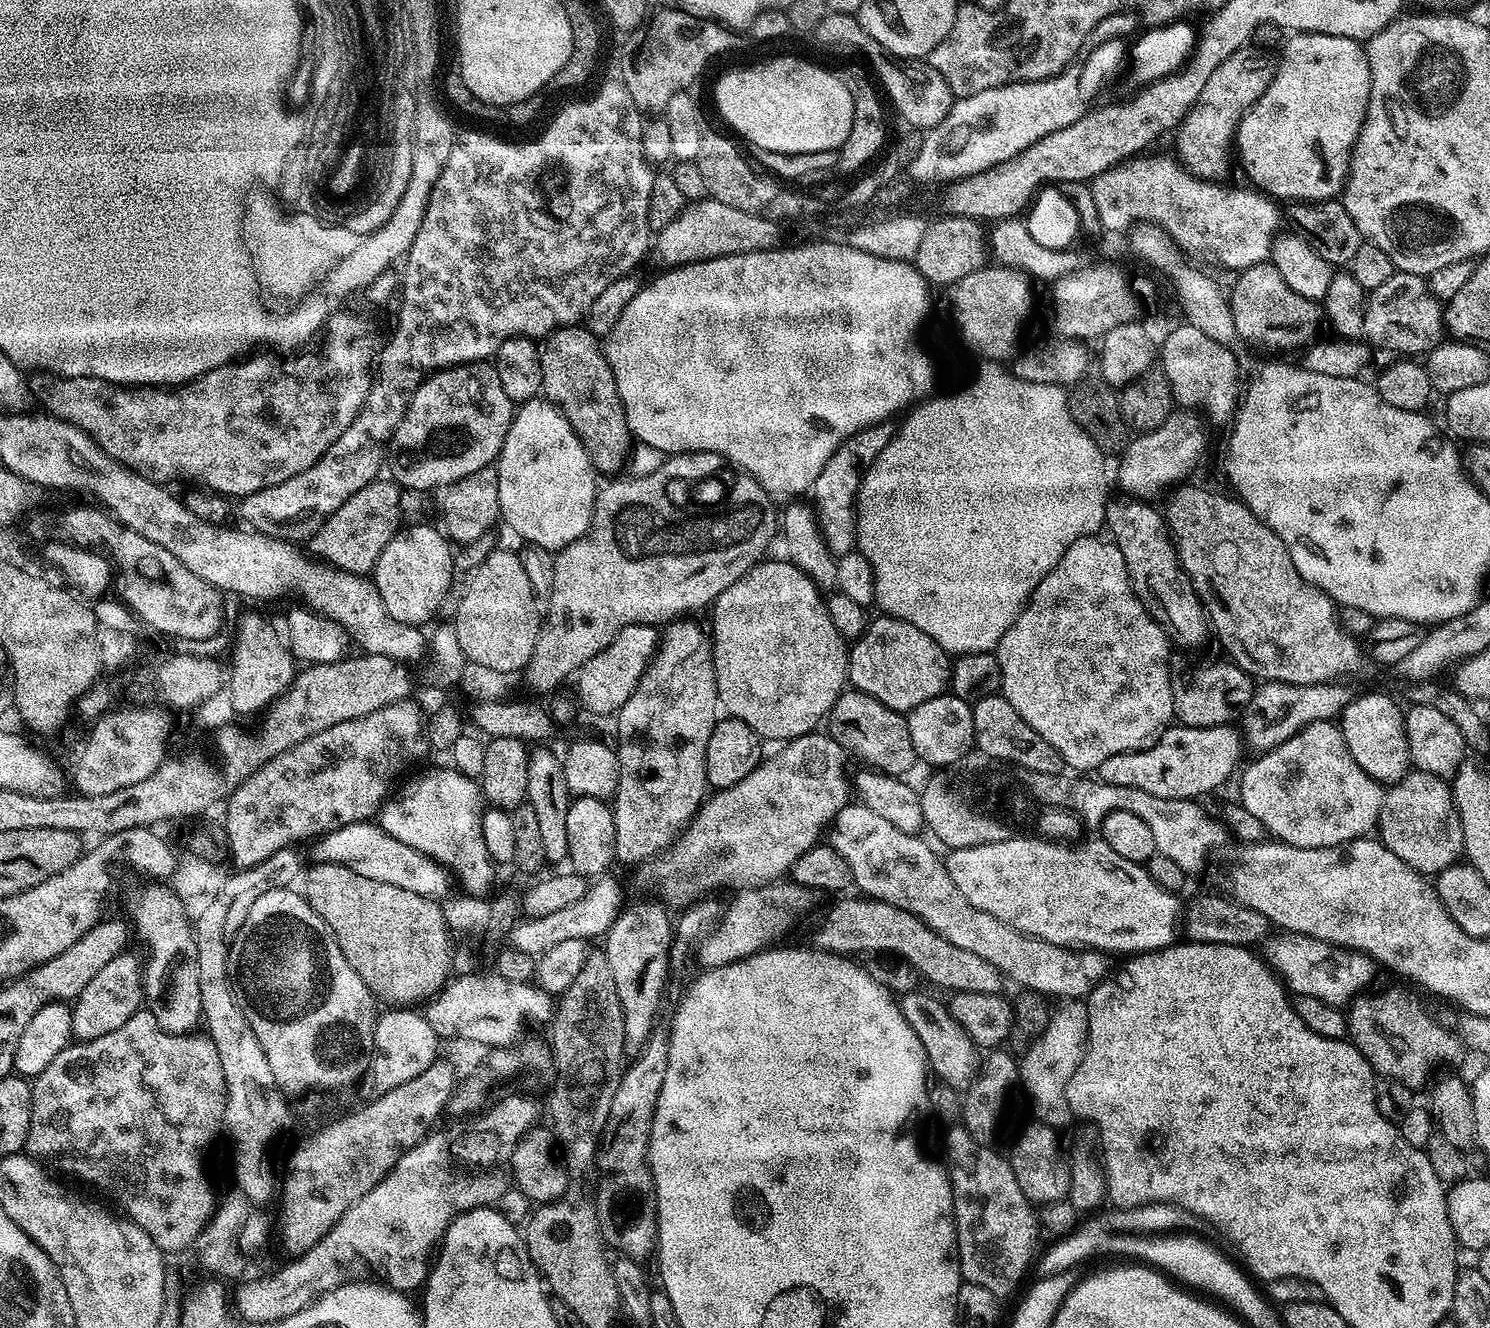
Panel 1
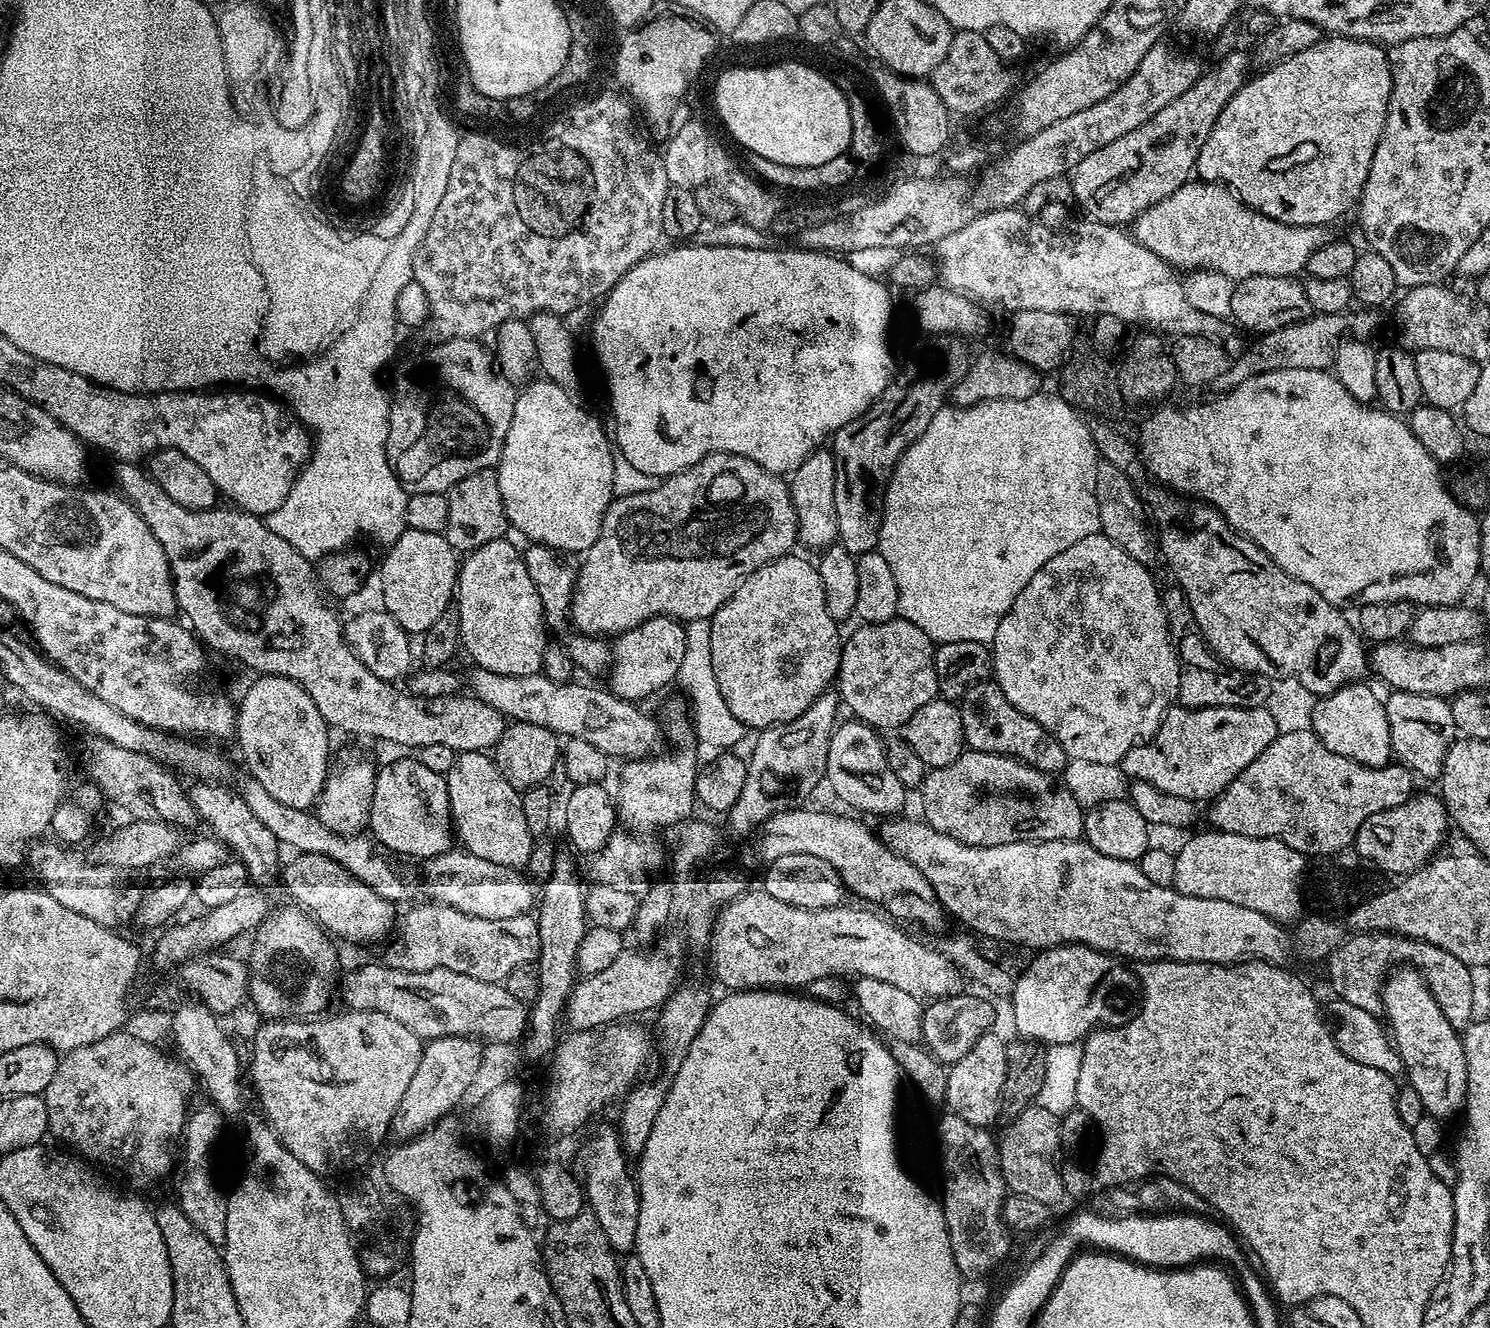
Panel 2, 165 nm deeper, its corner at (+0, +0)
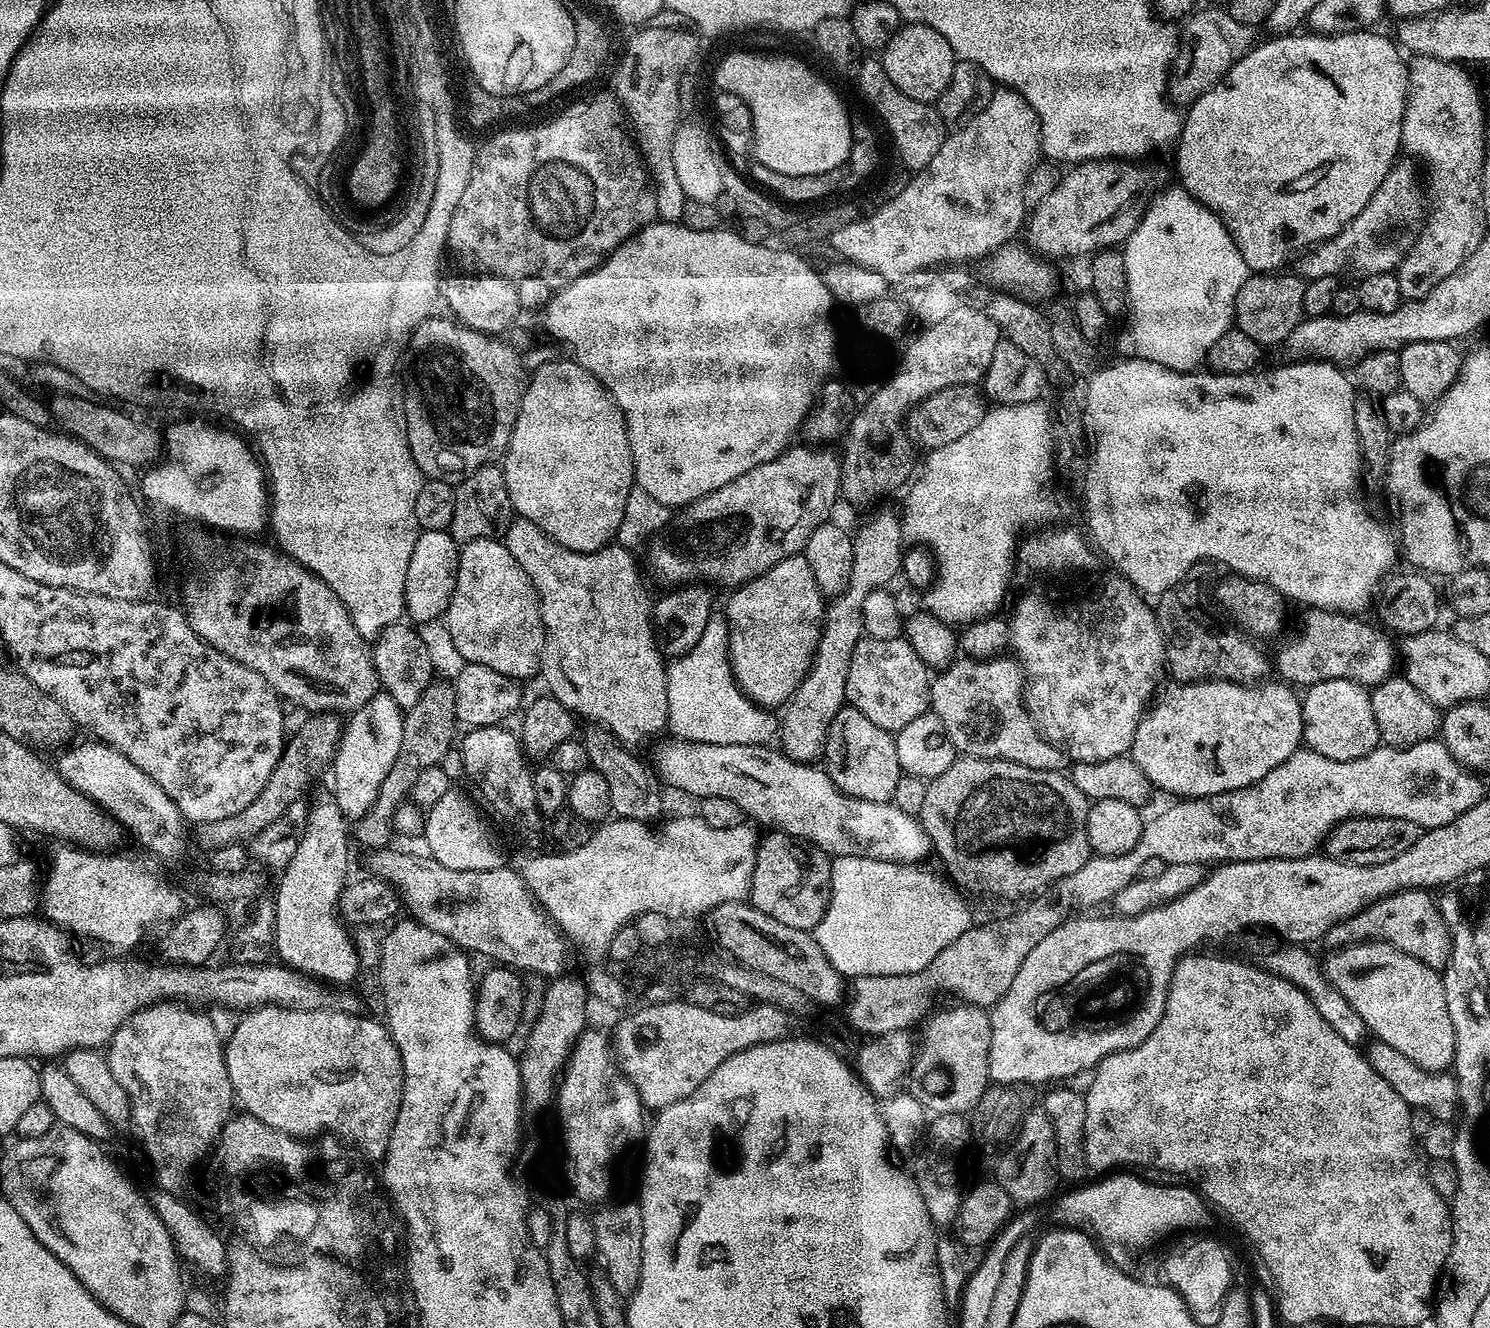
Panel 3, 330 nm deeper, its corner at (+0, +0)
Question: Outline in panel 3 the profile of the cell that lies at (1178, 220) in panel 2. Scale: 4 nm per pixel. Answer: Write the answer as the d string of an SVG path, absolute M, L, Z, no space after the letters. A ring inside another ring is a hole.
M1403 162L1397 163L1393 167L1392 171L1389 172L1388 177L1382 182L1382 186L1378 186L1378 190L1374 194L1374 198L1370 198L1370 202L1362 210L1362 214L1355 216L1353 220L1348 223L1348 225L1343 228L1337 236L1331 236L1328 240L1323 240L1321 244L1315 245L1314 250L1308 250L1303 253L1295 261L1296 268L1295 271L1299 273L1305 281L1313 280L1314 278L1322 278L1323 276L1335 276L1339 277L1340 272L1356 272L1360 271L1360 274L1364 276L1369 276L1370 274L1378 274L1379 272L1391 272L1393 270L1399 269L1400 263L1404 261L1404 255L1407 254L1412 249L1412 244L1416 240L1416 237L1420 235L1420 229L1422 227L1422 208L1420 212L1420 192L1422 196L1422 188L1416 185L1416 178L1414 176L1413 170Z

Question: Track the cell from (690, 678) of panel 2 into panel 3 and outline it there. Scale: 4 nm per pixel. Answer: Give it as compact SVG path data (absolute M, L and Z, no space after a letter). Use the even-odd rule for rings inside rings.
M714 614L706 624L698 642L688 652L675 657L667 665L668 673L668 728L673 737L707 744L768 744L777 735L778 720L767 708L755 704L736 684L732 664L728 661L728 621Z

